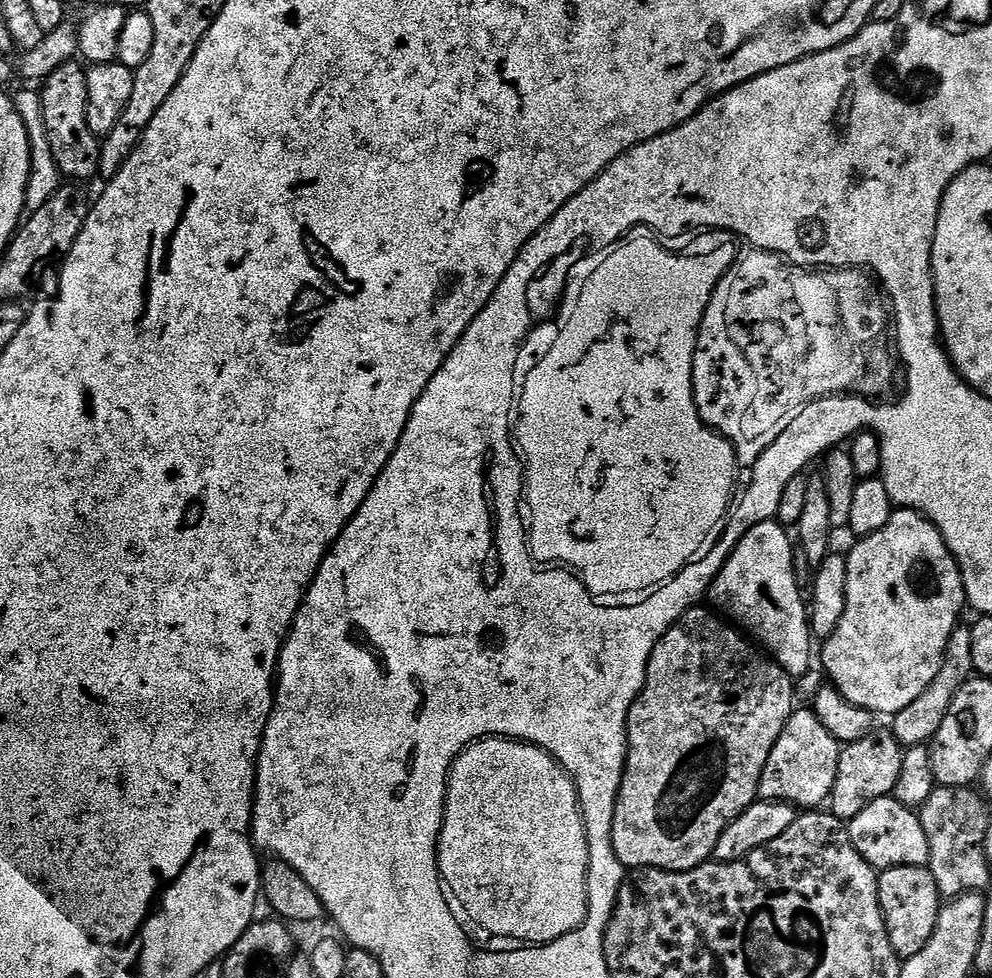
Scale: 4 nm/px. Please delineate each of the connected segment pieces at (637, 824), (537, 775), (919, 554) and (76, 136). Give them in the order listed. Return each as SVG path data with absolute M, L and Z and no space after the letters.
M704 606L692 608L656 643L650 654L644 688L628 712L628 760L624 763L620 797L616 799L614 834L612 835L612 841L616 843L616 857L623 862L625 869L628 870L632 870L632 868L636 868L635 870L661 868L667 872L685 872L691 868L697 868L699 864L709 863L713 859L718 840L722 838L726 828L747 811L752 804L757 803L760 795L760 779L766 770L770 754L776 743L779 742L780 735L784 732L784 727L794 711L794 703L792 704L793 677L788 676L786 670L782 670L782 666L775 660L757 651L735 627L727 628L723 624L725 621L715 611L712 612L707 612Z
M485 738L470 745L466 751L461 752L460 757L452 766L452 772L448 776L448 803L444 806L444 829L440 832L440 845L436 848L436 860L440 867L440 878L444 881L445 889L450 893L451 899L458 905L459 911L469 916L478 927L484 932L489 932L492 936L501 936L504 940L516 940L512 942L523 942L528 946L539 946L549 944L574 930L583 928L584 919L588 916L588 863L590 862L590 850L588 849L588 834L584 825L584 815L580 812L580 795L576 792L576 784L569 776L568 772L553 758L549 752L542 751L538 746L525 744L523 740L509 740L507 738Z
M911 508L893 511L882 530L861 536L855 543L846 552L846 614L842 614L838 630L823 641L818 660L824 663L824 672L832 679L831 687L854 702L854 706L895 718L912 702L918 702L922 690L938 678L952 631L961 623L960 611L966 608L964 575L939 530Z
M83 63L63 64L54 70L54 74L43 80L39 89L42 122L46 130L46 138L50 142L50 154L54 154L54 166L58 166L61 177L68 182L88 180L100 171L100 140L86 122L87 77Z

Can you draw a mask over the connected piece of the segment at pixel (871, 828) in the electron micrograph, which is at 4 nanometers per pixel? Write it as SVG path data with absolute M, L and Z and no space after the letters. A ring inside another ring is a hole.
M895 795L883 796L867 804L853 820L847 821L846 827L854 846L870 862L872 868L877 870L894 866L922 868L929 863L932 847L919 815L897 800Z

